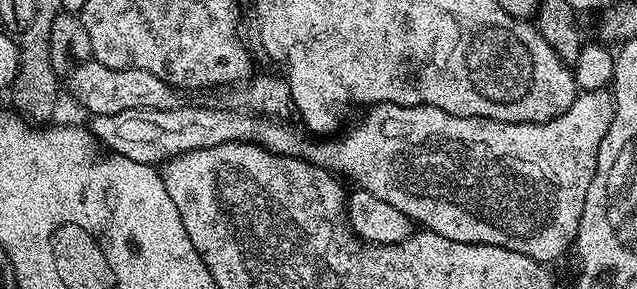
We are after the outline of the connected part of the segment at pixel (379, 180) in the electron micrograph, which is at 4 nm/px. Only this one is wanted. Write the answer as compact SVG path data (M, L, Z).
M610 90L585 91L576 94L573 105L569 105L569 109L565 109L565 113L561 113L544 123L502 123L496 119L474 119L468 115L450 115L436 107L406 107L392 103L376 103L368 111L371 112L348 135L341 136L342 134L340 134L338 137L320 139L308 137L302 130L299 130L300 132L294 131L282 118L257 115L254 111L232 111L226 105L220 105L220 107L186 107L186 105L180 105L173 109L125 109L125 113L91 115L89 130L100 144L104 143L111 150L108 152L121 157L129 157L129 161L141 161L152 165L162 165L177 155L184 155L190 151L205 149L222 143L256 143L257 146L265 148L266 151L272 151L275 155L291 155L294 159L304 159L307 163L317 165L332 174L341 177L348 175L355 181L354 186L358 190L373 193L373 197L381 197L381 201L389 201L389 205L393 205L393 209L401 209L401 213L405 213L405 217L409 217L412 224L437 233L441 237L449 237L449 241L497 245L501 249L509 249L513 253L525 253L525 257L533 257L533 261L538 263L551 265L554 259L559 259L566 251L568 254L572 250L579 232L581 213L585 209L585 197L589 193L589 185L593 181L593 173L597 169L597 153L601 149L601 141L613 121L615 101Z

